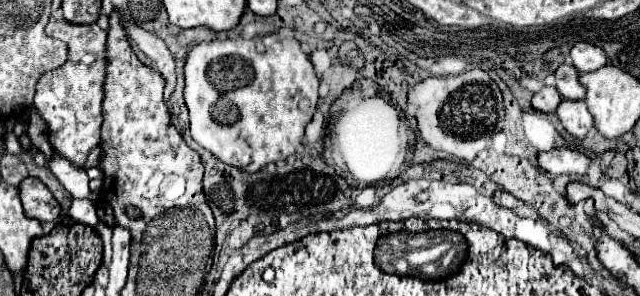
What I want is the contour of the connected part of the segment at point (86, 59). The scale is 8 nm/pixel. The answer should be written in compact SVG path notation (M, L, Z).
M50 17L46 35L60 39L68 45L68 59L58 69L44 73L36 85L34 105L42 113L48 125L48 141L66 159L84 165L90 149L100 145L102 125L102 99L104 99L104 77L106 77L106 31L94 25L72 25L66 19Z

